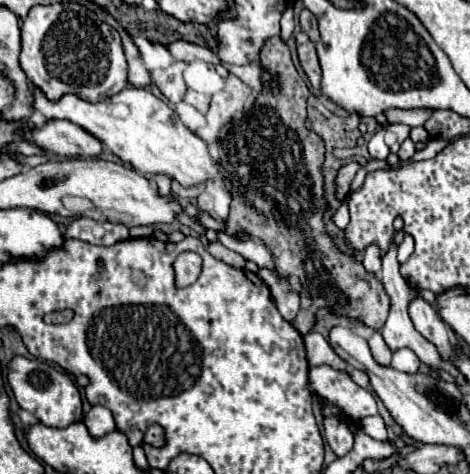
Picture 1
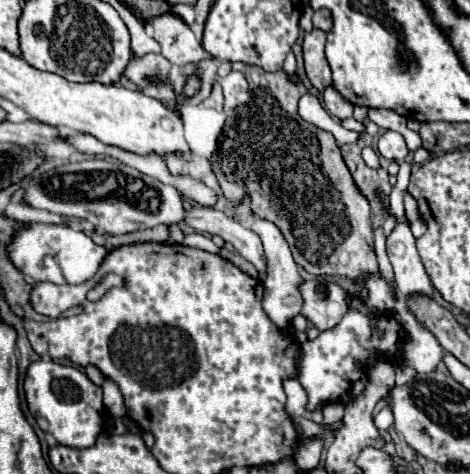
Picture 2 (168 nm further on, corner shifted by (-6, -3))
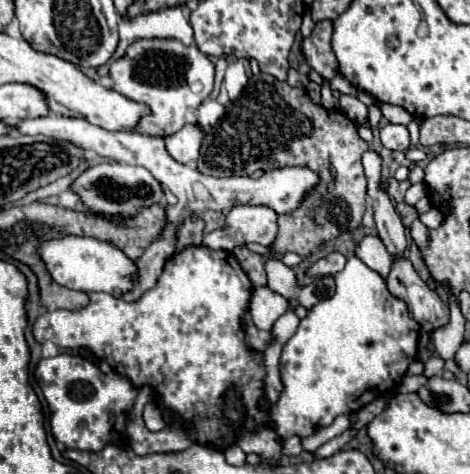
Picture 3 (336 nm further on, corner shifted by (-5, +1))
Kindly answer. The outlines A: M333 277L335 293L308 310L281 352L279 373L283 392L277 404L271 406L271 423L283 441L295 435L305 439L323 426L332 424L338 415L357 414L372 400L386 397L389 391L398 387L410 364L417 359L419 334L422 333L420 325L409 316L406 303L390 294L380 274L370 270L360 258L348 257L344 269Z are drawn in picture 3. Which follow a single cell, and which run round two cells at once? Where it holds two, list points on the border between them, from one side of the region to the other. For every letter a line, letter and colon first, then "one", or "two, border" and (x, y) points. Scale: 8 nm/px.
A: one

